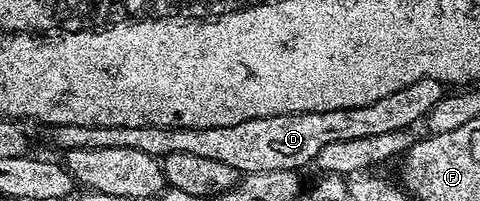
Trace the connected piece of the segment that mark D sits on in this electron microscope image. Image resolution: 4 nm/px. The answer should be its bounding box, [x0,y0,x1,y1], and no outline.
[51,79,446,175]

